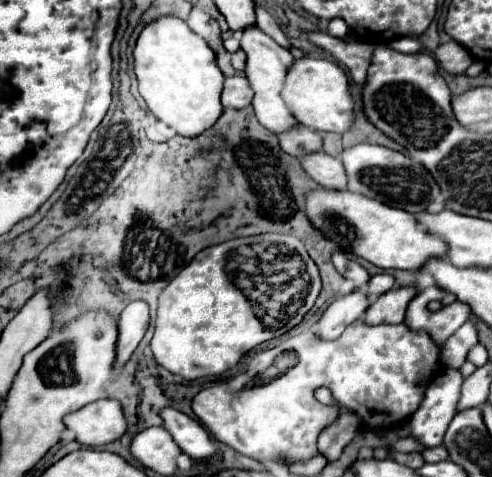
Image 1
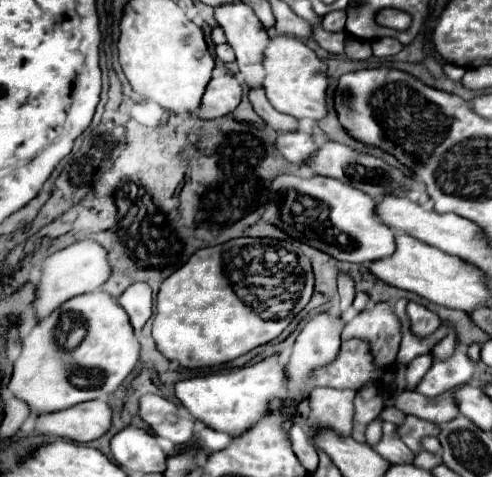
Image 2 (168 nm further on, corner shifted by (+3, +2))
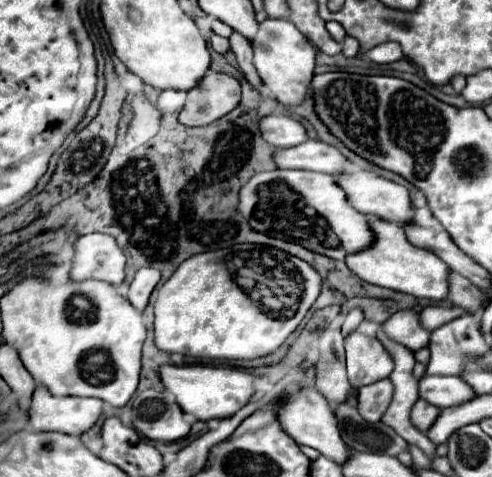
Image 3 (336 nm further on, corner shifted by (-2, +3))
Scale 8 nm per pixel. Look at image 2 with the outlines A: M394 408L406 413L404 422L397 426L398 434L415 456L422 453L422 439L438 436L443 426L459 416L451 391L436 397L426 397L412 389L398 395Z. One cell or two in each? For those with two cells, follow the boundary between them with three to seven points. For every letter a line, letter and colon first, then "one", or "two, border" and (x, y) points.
A: two, border (406, 415), (412, 414), (439, 426)

